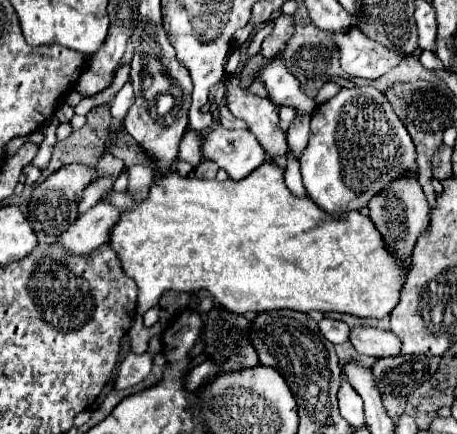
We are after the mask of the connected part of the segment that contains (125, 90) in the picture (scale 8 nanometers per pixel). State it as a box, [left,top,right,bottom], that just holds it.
[110,81,134,119]

